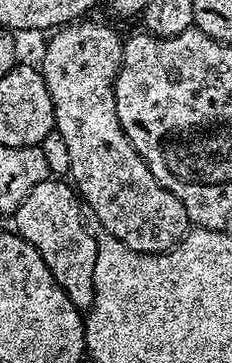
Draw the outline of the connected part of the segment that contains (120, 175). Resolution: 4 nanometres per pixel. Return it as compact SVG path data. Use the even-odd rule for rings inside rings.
M89 19L62 24L56 29L52 33L53 37L46 42L45 53L39 63L40 74L51 94L55 131L67 145L68 175L73 176L72 187L79 193L88 211L90 208L97 215L96 223L119 238L119 242L136 252L168 252L190 231L189 215L187 210L183 210L183 202L179 202L179 198L175 198L175 194L171 194L171 190L163 187L155 174L151 174L147 162L143 162L121 128L122 119L117 115L113 98L113 79L121 68L122 33Z

